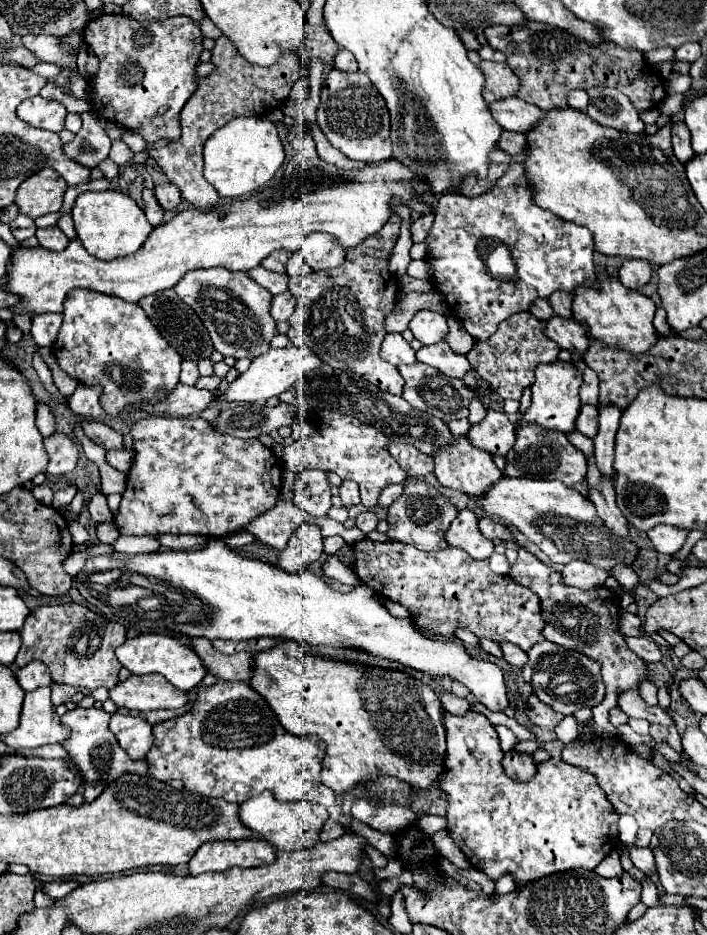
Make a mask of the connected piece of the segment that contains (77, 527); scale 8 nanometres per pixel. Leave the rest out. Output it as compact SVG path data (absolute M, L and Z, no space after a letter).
M71 522L71 524L69 524L69 532L71 532L71 536L73 536L73 542L75 542L75 544L85 544L85 542L87 542L87 538L89 538L87 530L85 530L79 522Z

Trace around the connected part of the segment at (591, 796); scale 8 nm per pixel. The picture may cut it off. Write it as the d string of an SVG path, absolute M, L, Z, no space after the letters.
M467 712L465 718L457 718L457 716L451 716L451 714L445 714L445 730L447 730L447 754L445 754L445 768L447 772L441 774L441 788L447 792L447 802L449 802L449 810L447 810L447 830L449 830L449 836L455 840L455 844L461 848L461 852L467 856L467 860L471 862L473 868L485 872L491 880L499 880L501 876L505 874L511 874L513 880L515 880L515 892L517 890L523 890L527 884L539 880L539 878L545 878L549 874L557 874L557 872L565 872L565 870L575 870L575 868L583 868L583 870L595 870L595 866L609 854L615 850L619 838L619 830L617 830L617 820L619 820L619 814L613 810L613 804L607 800L605 792L599 788L597 780L593 774L587 774L571 764L565 764L561 758L551 758L547 762L538 763L537 778L529 780L529 782L517 782L517 780L511 780L503 766L501 766L501 760L503 760L503 750L499 746L499 738L497 738L497 732L495 728L491 726L491 722L483 716L483 714L477 714L477 712Z

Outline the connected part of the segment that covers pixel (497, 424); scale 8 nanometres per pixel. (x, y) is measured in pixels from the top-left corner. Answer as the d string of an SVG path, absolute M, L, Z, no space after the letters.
M490 389L480 399L487 409L487 416L481 422L469 426L467 438L479 450L489 450L491 454L505 456L515 444L515 424L509 420L509 416L505 412L495 412L495 410L489 409L491 394Z

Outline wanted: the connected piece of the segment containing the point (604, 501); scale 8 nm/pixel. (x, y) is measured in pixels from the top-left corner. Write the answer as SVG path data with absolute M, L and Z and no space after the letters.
M587 458L587 488L589 488L589 500L593 502L597 514L601 516L601 520L615 530L619 536L629 538L627 532L627 520L621 514L621 510L615 504L615 490L609 478L605 478L595 464L595 458Z

